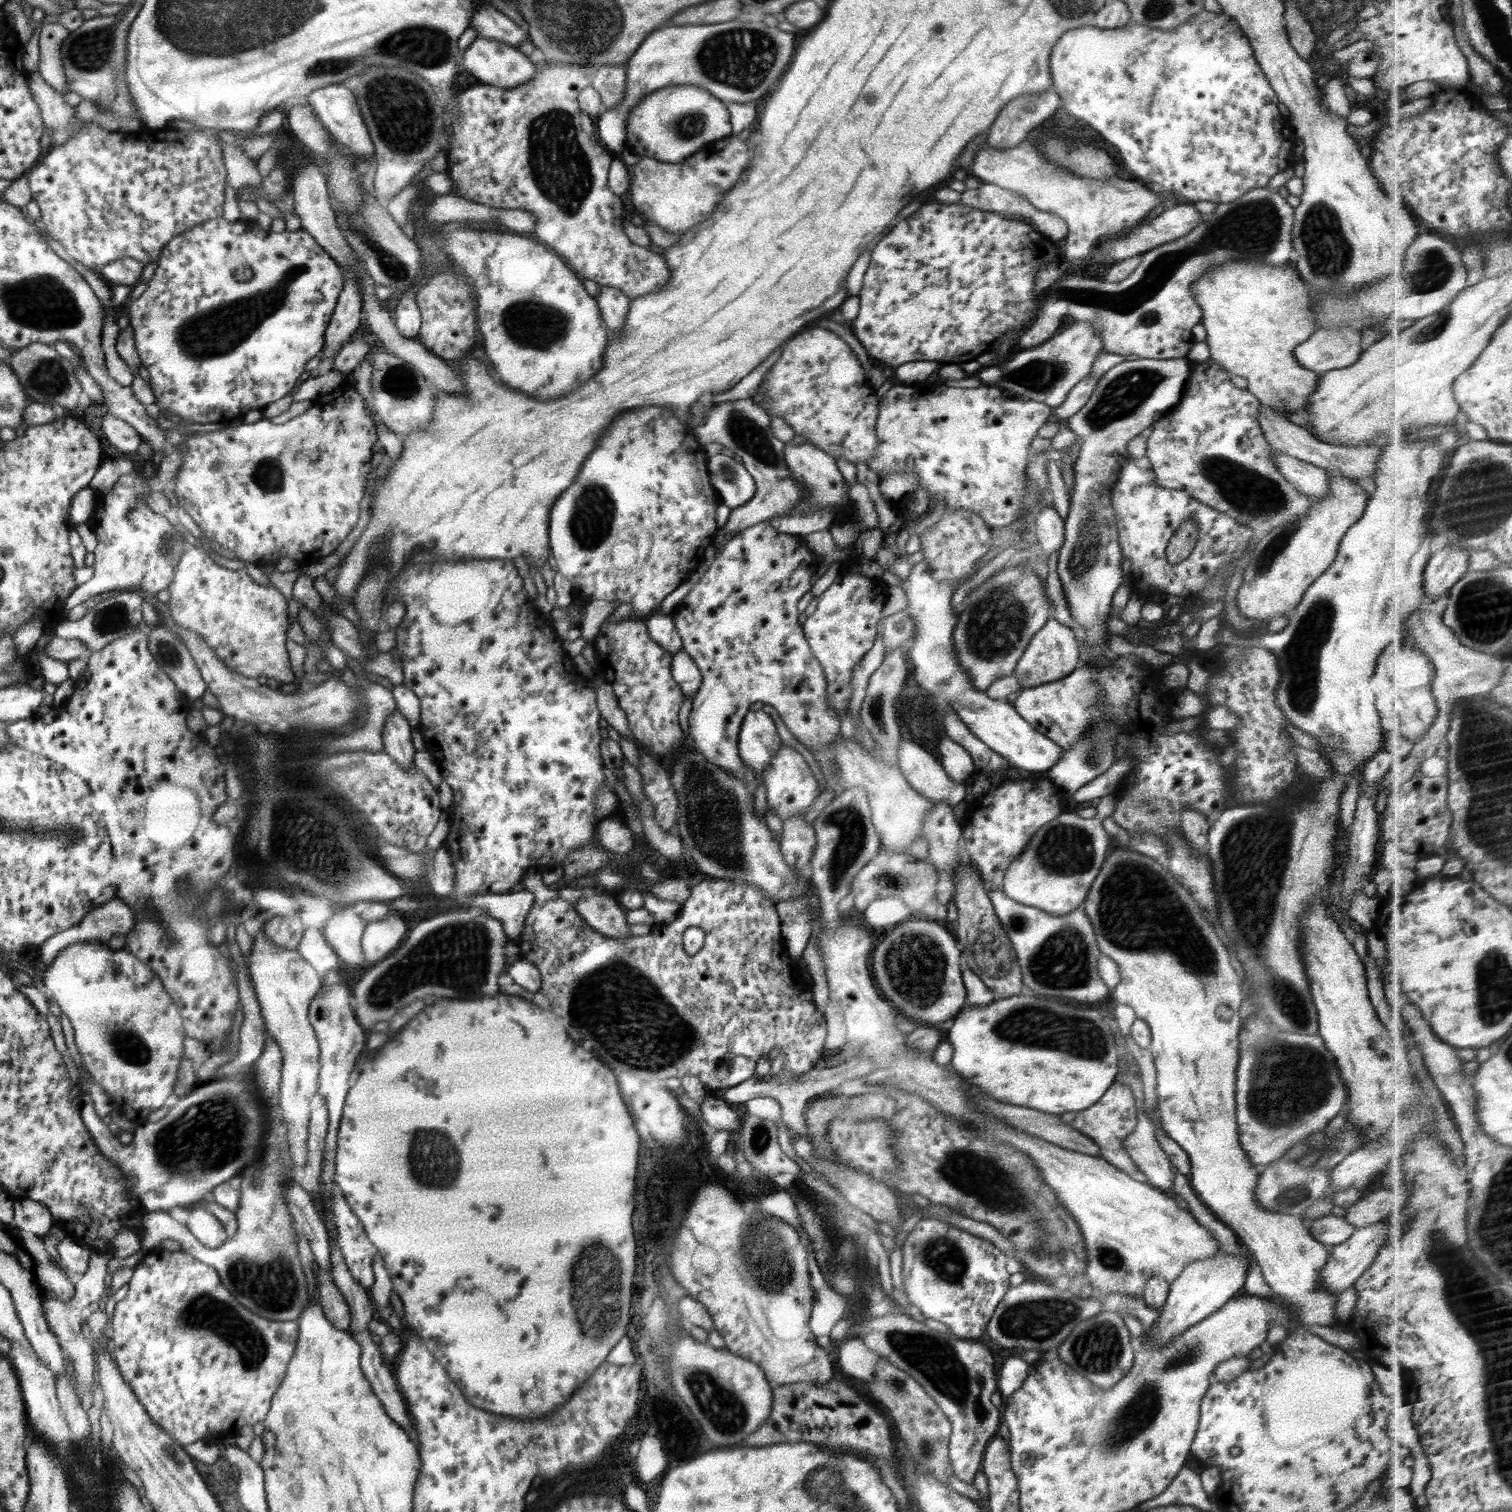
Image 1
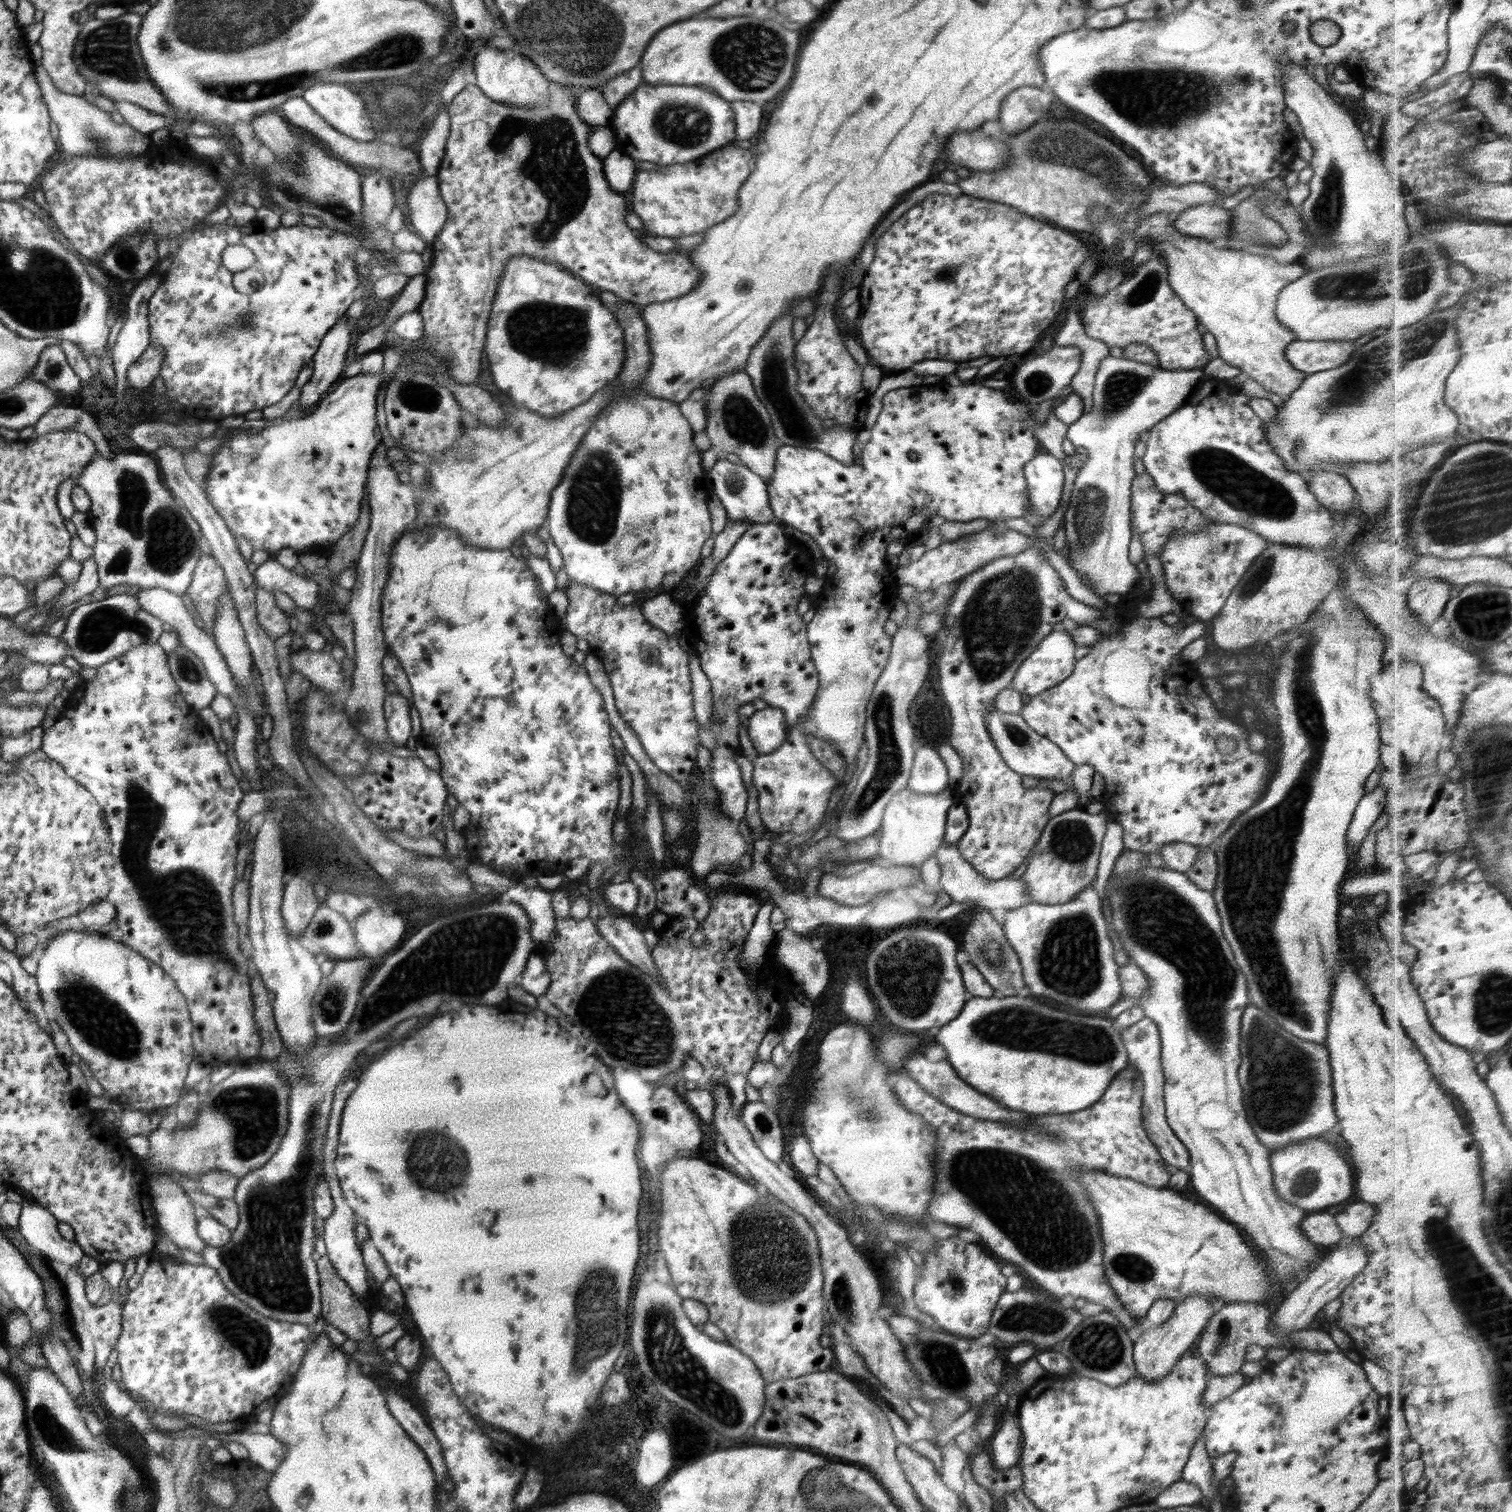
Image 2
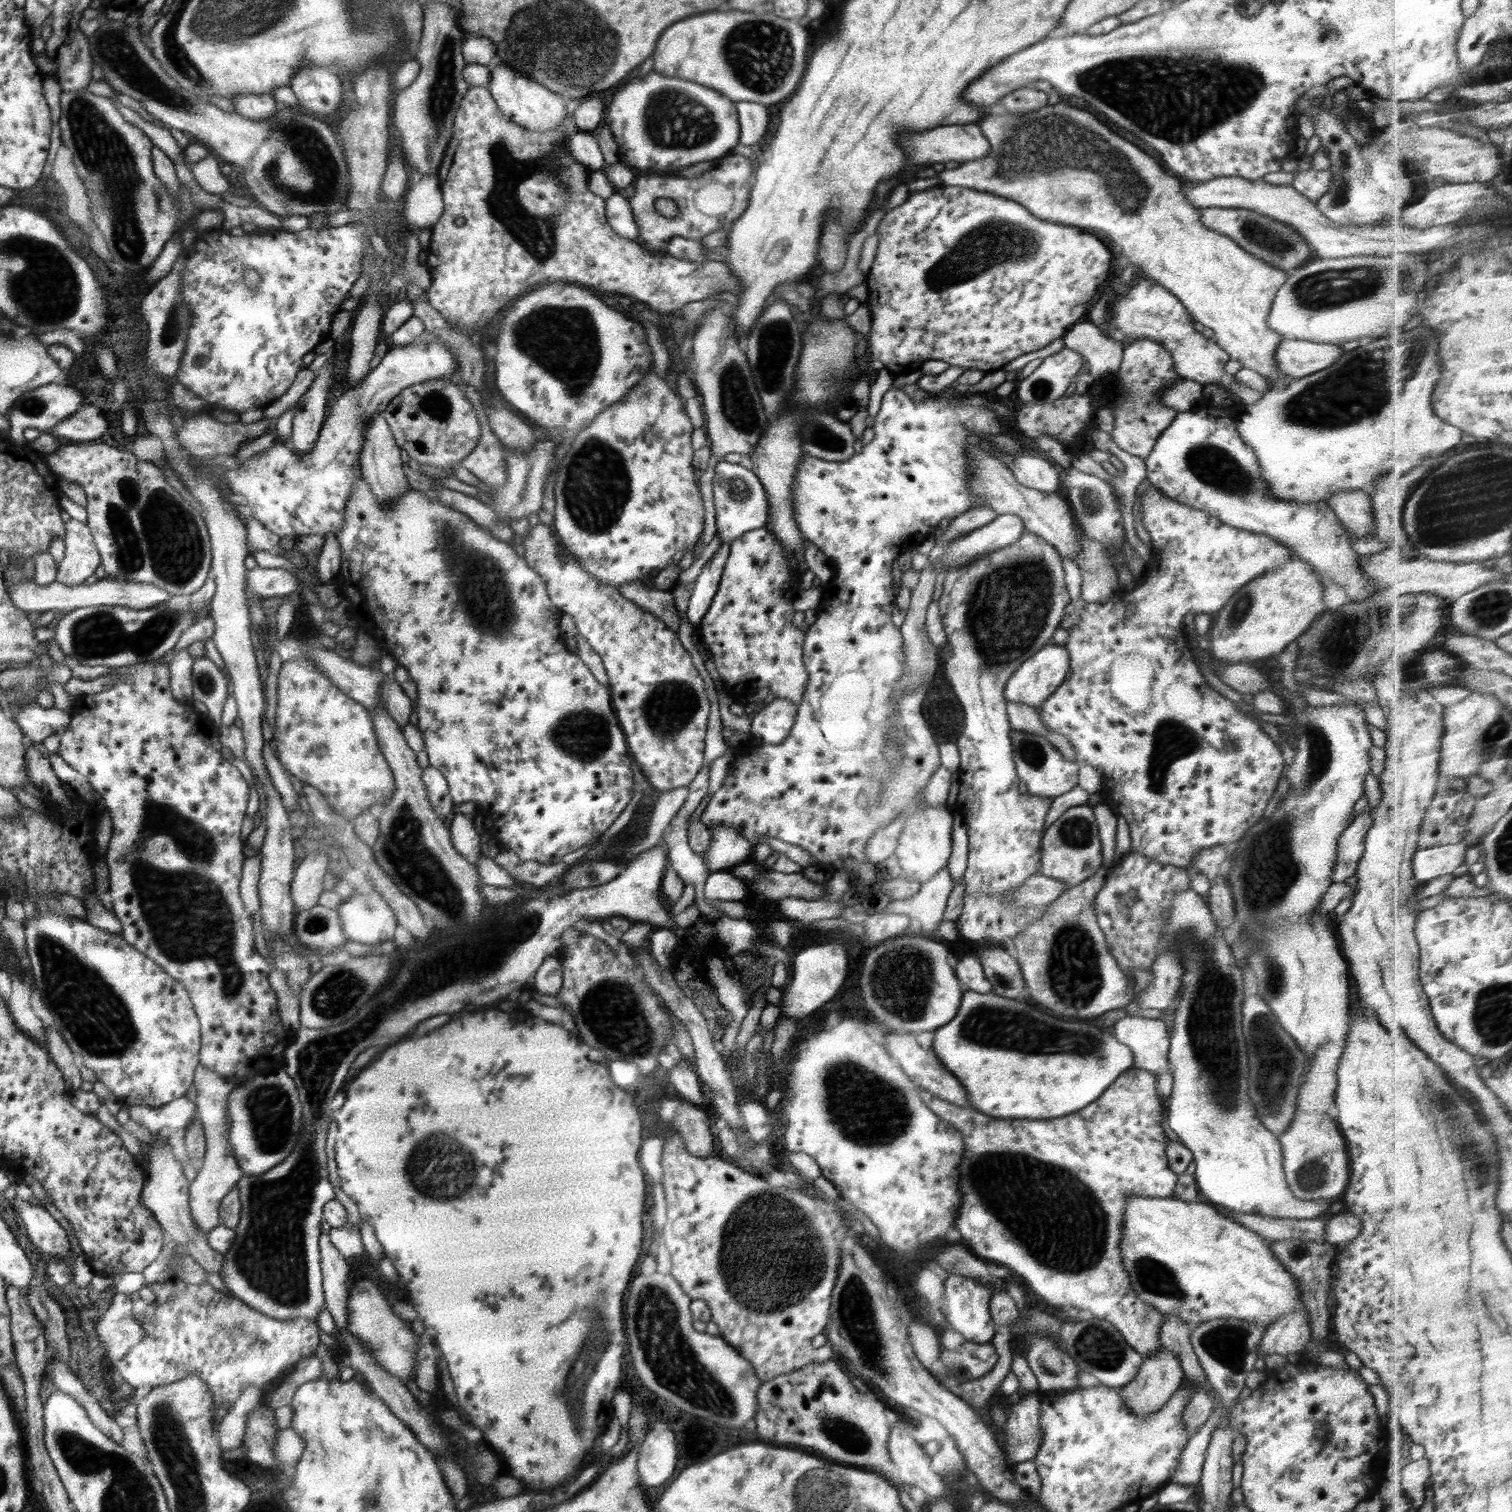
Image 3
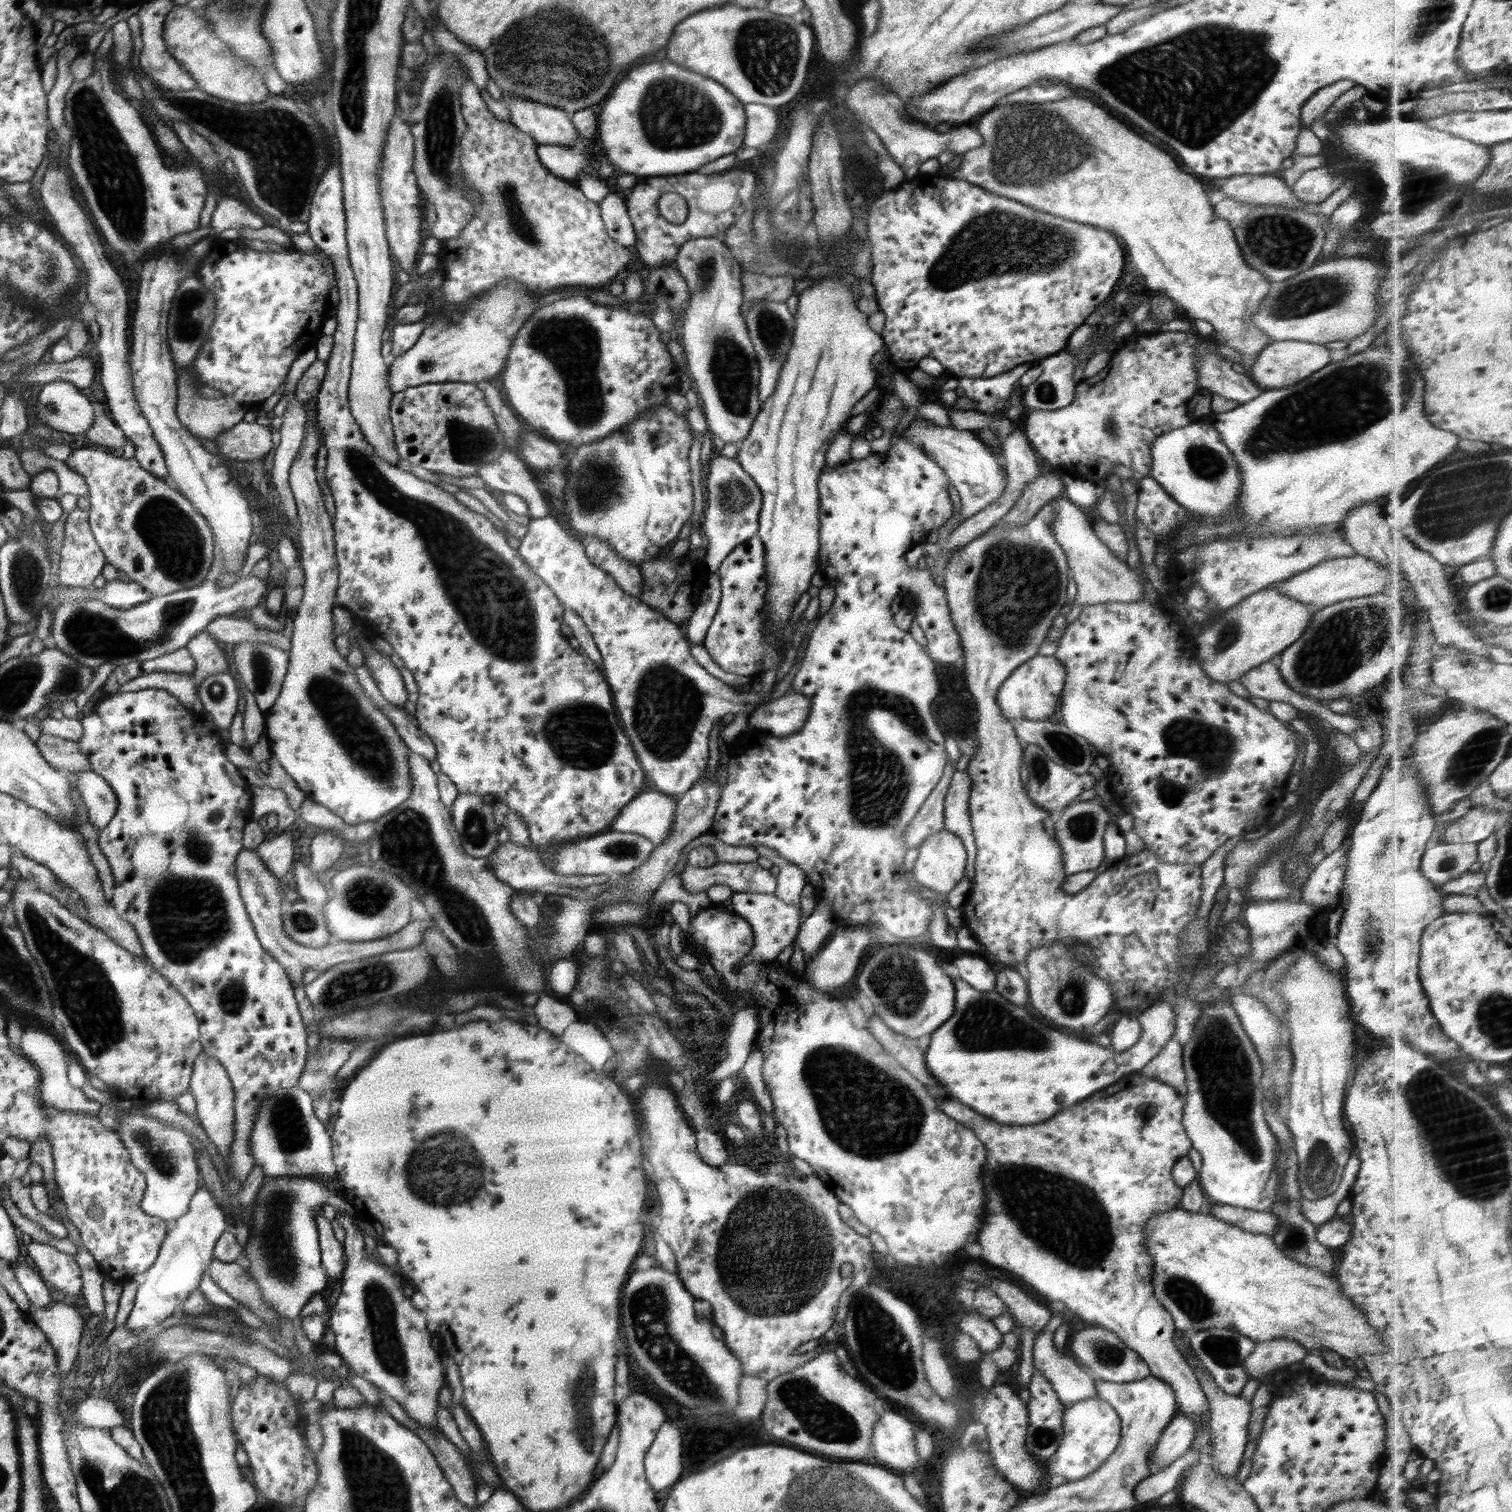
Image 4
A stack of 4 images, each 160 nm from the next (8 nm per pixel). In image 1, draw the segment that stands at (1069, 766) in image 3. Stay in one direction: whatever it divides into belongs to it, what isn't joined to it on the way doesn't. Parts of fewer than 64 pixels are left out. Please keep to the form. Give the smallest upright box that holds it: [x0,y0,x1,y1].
[904,561,1063,775]

